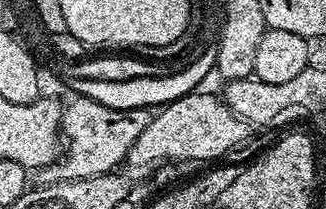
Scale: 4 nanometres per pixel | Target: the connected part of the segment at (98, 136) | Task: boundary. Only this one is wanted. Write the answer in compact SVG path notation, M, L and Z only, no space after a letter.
M80 96L72 100L74 102L61 111L63 157L40 171L42 183L87 180L114 173L124 163L127 152L131 152L131 144L135 144L135 140L139 140L139 135L147 129L147 124L151 124L154 115L152 109L143 107L127 108L124 111Z

